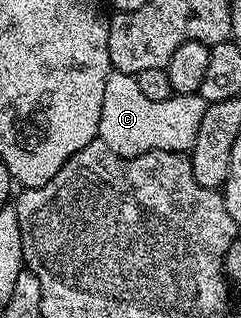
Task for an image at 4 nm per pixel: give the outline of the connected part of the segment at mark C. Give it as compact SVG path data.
M113 71L105 79L105 95L101 103L98 140L104 141L118 157L140 157L153 151L186 154L197 139L197 127L205 119L209 102L198 93L172 95L164 101L147 98L137 87L137 79L129 73Z

